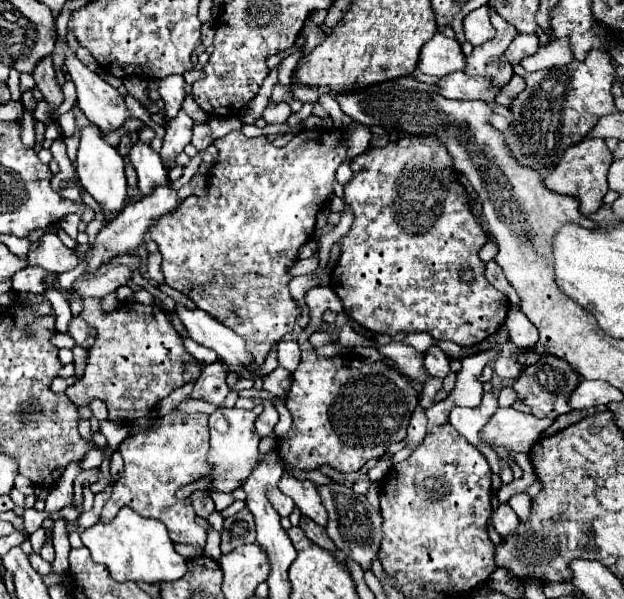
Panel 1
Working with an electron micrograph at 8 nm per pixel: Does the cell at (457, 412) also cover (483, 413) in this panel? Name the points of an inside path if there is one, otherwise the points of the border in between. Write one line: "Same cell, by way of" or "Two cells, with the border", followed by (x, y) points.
Same cell, by way of (470, 417)

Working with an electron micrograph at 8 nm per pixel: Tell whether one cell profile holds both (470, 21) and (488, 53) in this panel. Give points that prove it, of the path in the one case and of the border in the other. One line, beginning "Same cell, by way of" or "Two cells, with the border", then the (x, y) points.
Two cells, with the border (474, 47), (482, 46), (485, 42), (493, 39), (496, 34), (490, 19), (490, 7)

